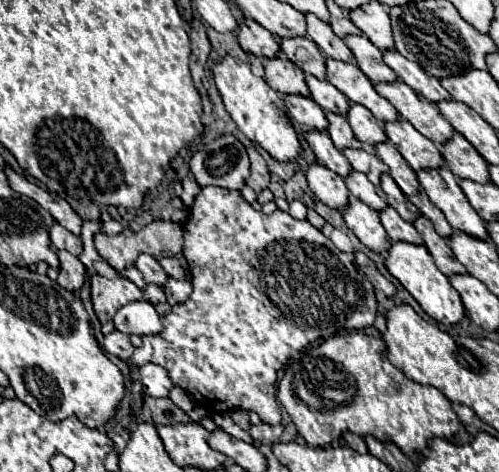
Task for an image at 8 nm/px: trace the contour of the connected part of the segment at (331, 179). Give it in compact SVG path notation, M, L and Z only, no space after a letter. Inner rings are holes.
M314 162L306 172L306 180L314 196L326 206L344 208L348 204L348 188L344 180L326 166Z

